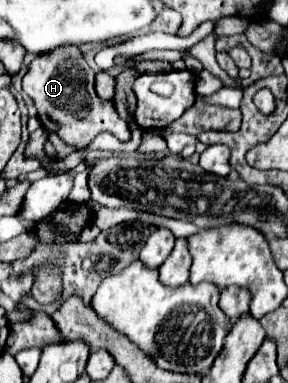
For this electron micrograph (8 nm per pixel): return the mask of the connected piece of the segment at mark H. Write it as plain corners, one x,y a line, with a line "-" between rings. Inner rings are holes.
59,47
57,51
49,51
49,55
39,55
37,59
33,59
27,75
23,77
23,91
33,99
41,125
49,133
59,135
61,141
67,143
69,147
83,149
87,143
91,143
91,137
95,137
101,131
111,131
111,133
115,133
123,141
127,141
129,135
131,135
129,133
129,123
119,117
115,101
113,99
105,101
105,99
101,99
97,95
97,91
95,91
95,73
87,65
87,61
83,59
83,53
77,47
-
91,99
99,99
99,101
91,107

